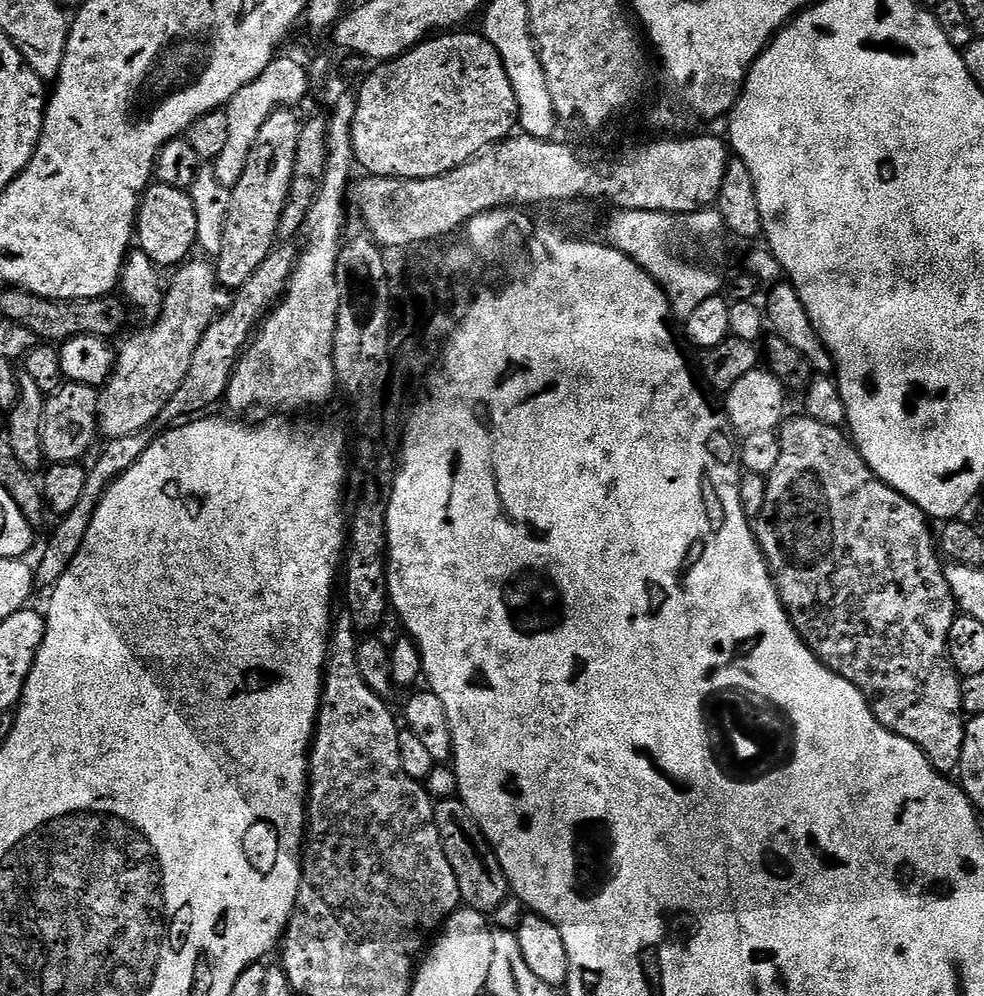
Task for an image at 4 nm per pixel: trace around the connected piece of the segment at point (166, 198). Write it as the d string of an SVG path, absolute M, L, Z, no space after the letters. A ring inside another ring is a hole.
M159 182L153 183L146 189L144 198L140 202L138 227L135 234L139 251L146 253L157 268L161 270L167 270L169 268L169 270L172 270L185 263L193 255L192 248L195 249L197 247L197 238L198 214L196 213L196 207L194 206L191 195L185 189L166 186Z

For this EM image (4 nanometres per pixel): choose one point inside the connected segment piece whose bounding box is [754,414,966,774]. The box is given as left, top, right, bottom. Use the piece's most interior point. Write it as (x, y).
(854, 562)

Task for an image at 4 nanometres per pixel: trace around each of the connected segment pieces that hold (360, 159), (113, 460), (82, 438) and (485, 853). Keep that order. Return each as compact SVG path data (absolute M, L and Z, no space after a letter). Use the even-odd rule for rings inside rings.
M448 30L433 35L394 60L377 63L355 93L356 114L352 145L357 165L373 176L434 178L446 174L485 148L498 144L517 131L520 110L506 66L487 38L468 30Z
M145 430L123 436L117 440L108 440L105 443L105 448L99 449L101 452L100 457L96 460L96 465L87 469L86 490L82 490L82 499L78 502L78 506L74 506L74 510L70 510L68 516L59 521L60 525L53 530L52 541L49 542L48 549L45 550L44 557L40 560L40 565L38 563L35 565L34 580L39 587L41 584L44 590L51 589L52 585L58 582L58 578L62 578L62 574L66 574L66 570L70 570L70 562L74 562L78 550L82 550L82 542L86 542L90 522L94 518L96 507L103 502L105 492L118 477L126 474L126 470L130 470L130 466L139 462L142 454L152 444L153 439L153 433Z
M65 382L59 390L51 393L44 402L42 444L44 457L52 464L70 464L83 461L84 455L97 447L96 439L101 439L100 404L102 396L97 389L85 384ZM96 444L96 445L95 445Z
M459 798L439 801L435 805L435 810L438 834L446 858L454 870L454 878L458 878L461 901L479 912L495 913L510 897L510 889L502 862L498 862L492 844L480 829L480 823L472 817L468 807Z

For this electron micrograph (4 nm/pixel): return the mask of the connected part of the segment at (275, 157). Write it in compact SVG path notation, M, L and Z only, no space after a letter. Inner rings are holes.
M280 108L274 114L270 114L270 118L266 118L265 125L258 132L258 142L254 142L254 150L250 152L242 178L238 178L238 182L231 188L232 201L230 202L230 214L226 218L226 230L222 234L222 250L214 260L216 279L221 289L235 290L242 287L255 274L258 266L266 262L272 249L277 247L278 224L292 190L294 158L298 150L298 134L302 127L301 117L296 117L296 114L291 108Z

